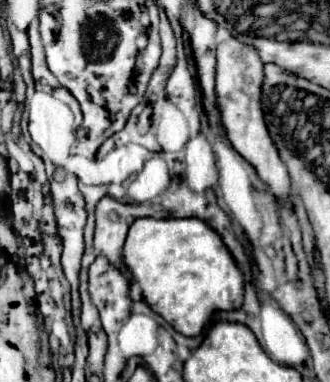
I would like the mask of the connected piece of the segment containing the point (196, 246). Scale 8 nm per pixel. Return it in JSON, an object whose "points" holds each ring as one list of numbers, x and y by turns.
{"points":[[139,218,129,228,123,256,143,290,143,300,183,336,201,334,215,310,235,310,243,304,243,272,223,238,203,220]]}

